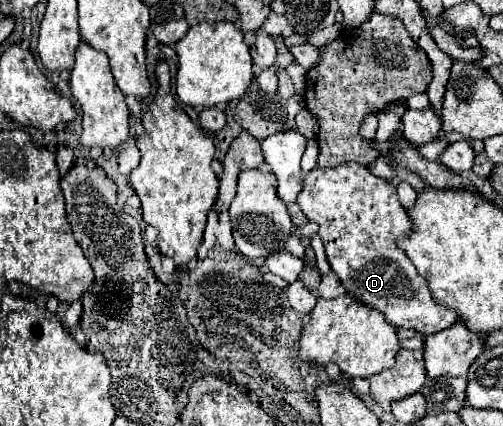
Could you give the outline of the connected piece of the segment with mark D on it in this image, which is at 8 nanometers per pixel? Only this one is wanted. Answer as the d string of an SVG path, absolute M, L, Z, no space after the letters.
M360 163L314 167L304 173L304 187L296 201L308 221L320 225L318 235L324 241L330 269L358 303L384 313L392 327L412 327L422 335L436 333L458 321L456 311L432 301L426 281L398 247L400 237L414 233L414 223L400 205L396 187L386 179L376 177Z

